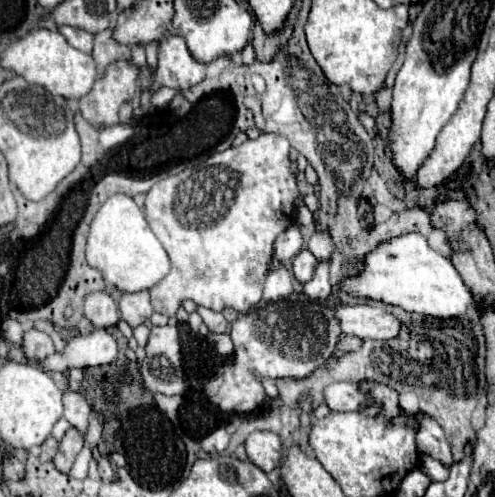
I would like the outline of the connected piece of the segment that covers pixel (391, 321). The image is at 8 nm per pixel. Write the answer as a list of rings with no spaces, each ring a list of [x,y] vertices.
[[[354,304],[354,306],[340,306],[336,308],[336,314],[342,322],[342,332],[358,336],[362,340],[392,340],[398,338],[402,322],[386,312],[384,308],[374,308],[366,304]]]

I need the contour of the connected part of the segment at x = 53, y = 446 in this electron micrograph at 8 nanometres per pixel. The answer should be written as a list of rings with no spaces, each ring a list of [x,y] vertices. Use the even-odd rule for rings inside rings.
[[[48,438],[48,440],[40,446],[40,456],[38,456],[38,458],[40,458],[42,462],[50,462],[56,452],[58,452],[58,440]]]

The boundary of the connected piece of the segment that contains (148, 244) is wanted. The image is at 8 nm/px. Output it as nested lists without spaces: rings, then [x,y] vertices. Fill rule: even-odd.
[[[126,194],[110,196],[92,220],[88,234],[86,260],[100,270],[104,280],[120,292],[142,292],[156,286],[170,270],[170,260],[154,232],[150,230],[142,210]]]

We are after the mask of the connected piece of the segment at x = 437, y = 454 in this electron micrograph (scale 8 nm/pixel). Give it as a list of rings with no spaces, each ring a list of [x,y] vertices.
[[[422,414],[416,442],[418,442],[418,450],[420,450],[422,454],[432,456],[432,458],[440,460],[440,462],[446,464],[446,466],[452,466],[450,444],[448,444],[448,440],[446,440],[440,424],[438,424],[432,416]]]

